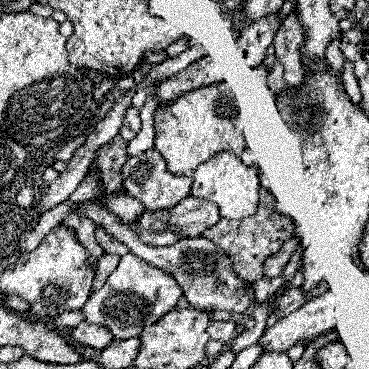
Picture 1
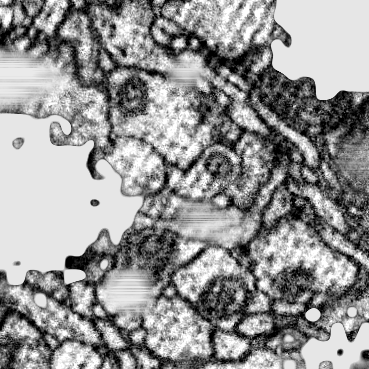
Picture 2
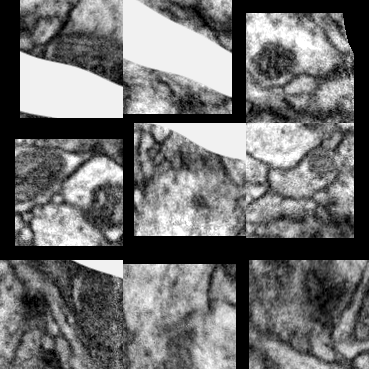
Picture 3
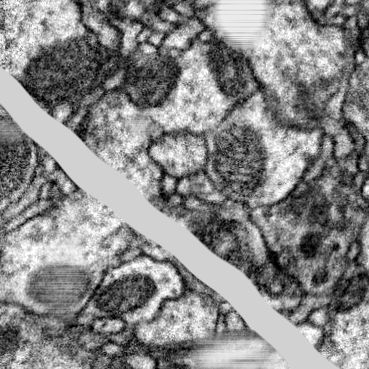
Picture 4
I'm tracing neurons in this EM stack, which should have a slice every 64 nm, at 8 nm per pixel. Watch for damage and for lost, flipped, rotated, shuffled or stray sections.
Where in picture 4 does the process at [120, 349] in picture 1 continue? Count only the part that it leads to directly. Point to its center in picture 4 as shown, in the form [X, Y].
[138, 362]

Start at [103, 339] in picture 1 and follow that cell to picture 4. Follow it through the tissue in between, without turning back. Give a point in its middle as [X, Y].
[111, 326]

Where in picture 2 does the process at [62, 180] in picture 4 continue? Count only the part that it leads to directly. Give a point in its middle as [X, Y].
[281, 207]

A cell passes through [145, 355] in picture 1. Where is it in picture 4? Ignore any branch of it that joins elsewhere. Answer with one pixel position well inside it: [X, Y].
[192, 318]

